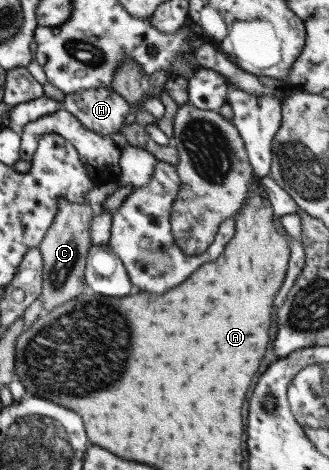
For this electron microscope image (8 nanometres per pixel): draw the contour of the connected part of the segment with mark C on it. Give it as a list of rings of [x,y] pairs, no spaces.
[[[60,199],[57,207],[51,226],[37,246],[42,255],[42,289],[39,298],[42,302],[41,313],[87,292],[83,272],[91,244],[89,223],[95,216],[95,208],[86,203],[62,202]]]

